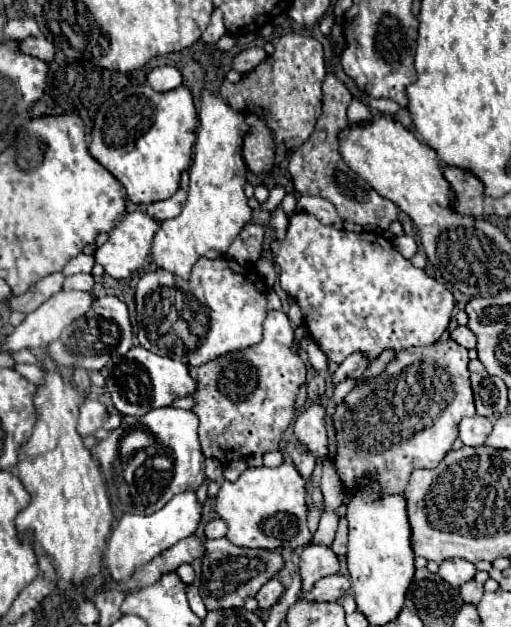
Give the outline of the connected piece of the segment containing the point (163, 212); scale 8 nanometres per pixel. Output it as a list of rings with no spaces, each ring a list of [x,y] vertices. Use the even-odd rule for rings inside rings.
[[[178,189],[172,197],[164,199],[164,201],[156,201],[156,203],[150,203],[146,207],[146,213],[156,219],[156,221],[166,221],[166,219],[172,219],[176,215],[180,215],[182,207],[184,207],[184,201],[186,201],[186,191]]]

